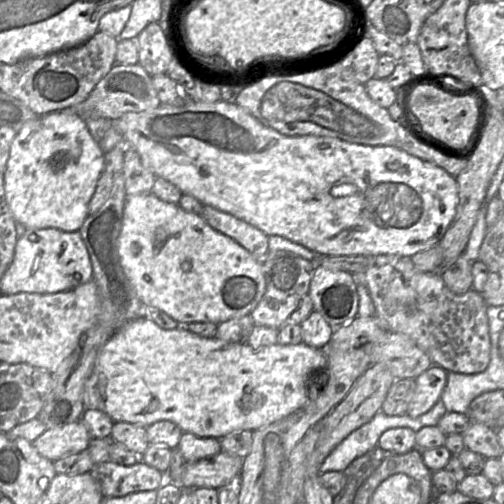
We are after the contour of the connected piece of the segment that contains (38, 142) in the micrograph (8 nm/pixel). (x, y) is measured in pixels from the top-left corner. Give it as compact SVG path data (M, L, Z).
M55 111L45 115L39 115L36 119L27 121L16 133L11 142L9 157L4 171L4 193L6 203L16 222L26 229L56 228L65 232L78 231L88 214L88 203L95 191L98 178L104 170L104 152L90 135L85 121L71 111Z

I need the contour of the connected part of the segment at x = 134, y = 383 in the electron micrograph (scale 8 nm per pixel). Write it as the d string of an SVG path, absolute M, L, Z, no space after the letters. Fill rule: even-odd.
M140 315L119 327L99 350L92 373L84 385L84 406L105 412L114 422L128 422L146 428L157 421L167 420L178 425L183 432L189 432L199 437L220 439L233 431L254 431L263 428L300 409L307 401L306 385L309 376L315 370L326 369L326 367L325 349L313 348L303 342L296 345L276 343L270 346L252 348L247 343L226 342L216 337L202 337L189 331L183 325L174 329L163 329L152 320Z

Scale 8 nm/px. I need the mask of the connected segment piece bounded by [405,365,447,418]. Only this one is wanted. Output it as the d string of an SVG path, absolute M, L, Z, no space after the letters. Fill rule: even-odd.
M432 365L417 376L415 381L415 392L405 414L412 418L429 411L441 398L447 383L447 371L437 365Z

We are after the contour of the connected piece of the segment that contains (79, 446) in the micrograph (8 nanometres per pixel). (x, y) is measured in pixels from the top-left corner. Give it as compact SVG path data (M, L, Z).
M80 420L46 429L32 442L36 450L52 462L87 449L91 436Z

